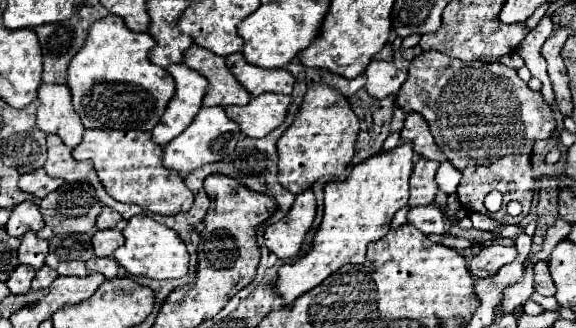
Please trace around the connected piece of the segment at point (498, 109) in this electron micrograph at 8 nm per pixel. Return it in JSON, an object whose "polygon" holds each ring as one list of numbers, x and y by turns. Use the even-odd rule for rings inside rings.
{"polygon":[[427,50,427,52,421,52,419,56,415,56,415,60,411,62,407,80,401,86,401,90,397,92,397,104,405,112,411,112,411,110,419,112,427,120,433,138,437,140,437,144,441,146,441,150,445,152,449,162,461,170,463,178,457,188,457,196,459,196,459,202,465,210,491,216,491,218,499,220,501,224,519,224,529,214,531,196,535,190,533,174,529,172,531,148,537,140,551,138,551,134,557,128,557,122,555,122,551,106,543,100,543,94,531,90,527,86,527,82,523,82,519,78,517,70,507,68,505,64,461,62,457,58,449,58,447,54,443,54,439,50],[509,182,515,182,513,190,507,188],[491,190,499,190,503,194,503,206,495,214,491,214,483,206,483,198],[511,200,517,200,523,206,523,212,519,216,507,214,505,206]]}

